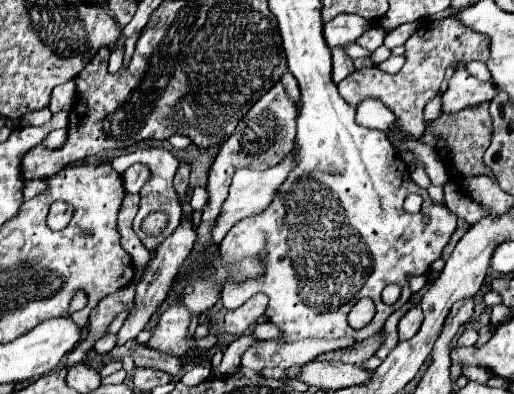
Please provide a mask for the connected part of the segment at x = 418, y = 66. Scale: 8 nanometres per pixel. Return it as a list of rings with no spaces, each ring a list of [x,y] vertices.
[[[451,17],[429,21],[421,25],[419,31],[407,41],[405,45],[407,61],[399,73],[391,75],[391,73],[381,71],[375,65],[365,67],[345,77],[339,83],[339,93],[351,105],[359,105],[359,101],[365,101],[367,97],[381,101],[395,113],[395,119],[399,121],[399,133],[407,133],[407,137],[421,137],[423,135],[421,133],[423,131],[423,105],[427,105],[427,101],[439,95],[447,67],[455,63],[465,65],[469,61],[485,63],[491,53],[489,47],[491,47],[491,41],[487,35],[471,31]]]

